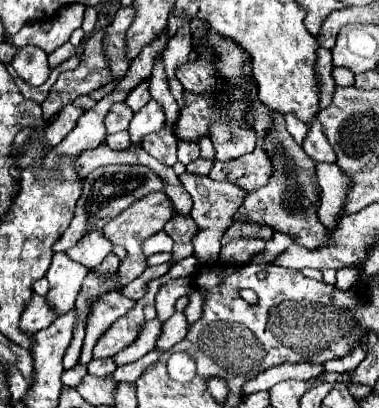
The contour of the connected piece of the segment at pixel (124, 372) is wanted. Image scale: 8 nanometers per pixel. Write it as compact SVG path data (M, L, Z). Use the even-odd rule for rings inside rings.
M157 348L157 350L153 350L153 352L145 354L143 358L135 360L135 362L131 362L131 364L119 366L111 376L113 376L115 380L119 380L119 382L131 382L131 384L135 384L135 382L137 382L137 378L139 378L139 376L143 376L143 374L145 374L145 370L161 358L161 354L163 354L163 352L165 352L165 350L159 350L159 348Z

